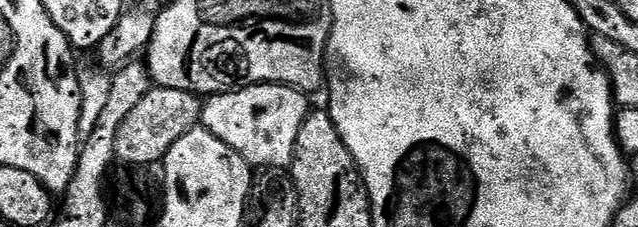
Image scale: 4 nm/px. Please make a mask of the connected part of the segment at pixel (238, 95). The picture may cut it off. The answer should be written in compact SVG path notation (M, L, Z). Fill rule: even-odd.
M255 83L253 87L238 87L230 91L222 91L219 95L211 96L202 107L202 126L218 141L226 141L230 149L234 149L253 168L284 167L291 168L294 149L298 141L298 133L308 120L310 106L309 96L295 87L284 87L280 83Z

